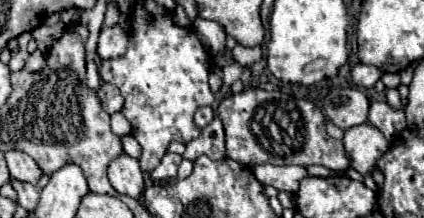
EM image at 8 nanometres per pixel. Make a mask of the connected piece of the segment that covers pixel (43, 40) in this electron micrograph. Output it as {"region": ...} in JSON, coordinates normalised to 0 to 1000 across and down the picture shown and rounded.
{"region":[[[137,101],[132,119],[108,119],[108,110],[99,110],[99,119],[80,128],[71,156],[75,156],[75,174],[85,183],[90,229],[99,229],[99,248],[108,248],[108,239],[118,229],[118,211],[146,165],[146,147],[151,147],[151,101]]]}

